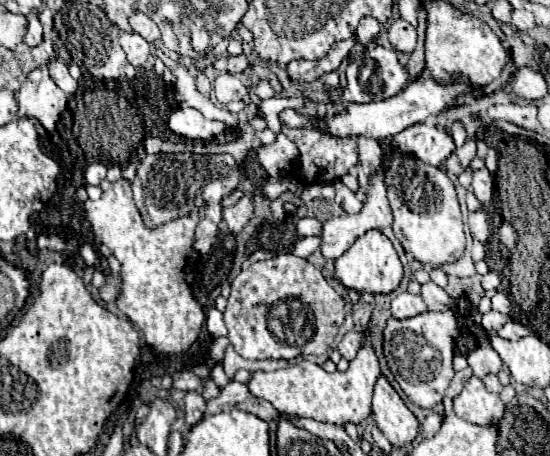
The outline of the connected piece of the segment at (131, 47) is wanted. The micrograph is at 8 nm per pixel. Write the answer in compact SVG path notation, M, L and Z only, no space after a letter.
M122 33L120 35L120 45L122 45L130 65L134 65L136 69L140 69L152 53L152 45L136 33Z

